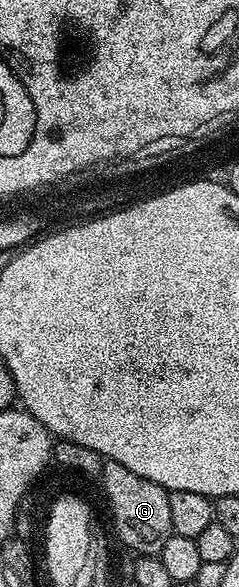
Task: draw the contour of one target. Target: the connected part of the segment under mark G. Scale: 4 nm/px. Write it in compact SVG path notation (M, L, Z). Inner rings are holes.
M112 459L104 462L101 482L120 541L129 550L135 551L136 556L158 555L165 541L173 534L169 521L169 493L161 485L145 477L137 477L133 469L125 469L125 465L117 465L117 461Z

